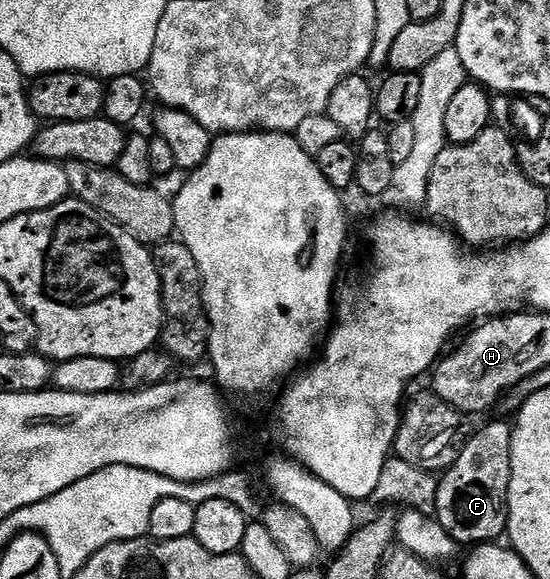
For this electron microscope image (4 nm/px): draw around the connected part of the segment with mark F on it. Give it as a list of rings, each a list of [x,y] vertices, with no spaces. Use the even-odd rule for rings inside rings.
[[[496,420],[485,428],[471,433],[462,454],[454,462],[454,466],[439,477],[437,486],[437,506],[435,519],[455,538],[457,545],[479,546],[499,541],[505,535],[508,526],[508,491],[510,490],[510,474],[512,473],[512,429],[511,423],[503,424]]]

